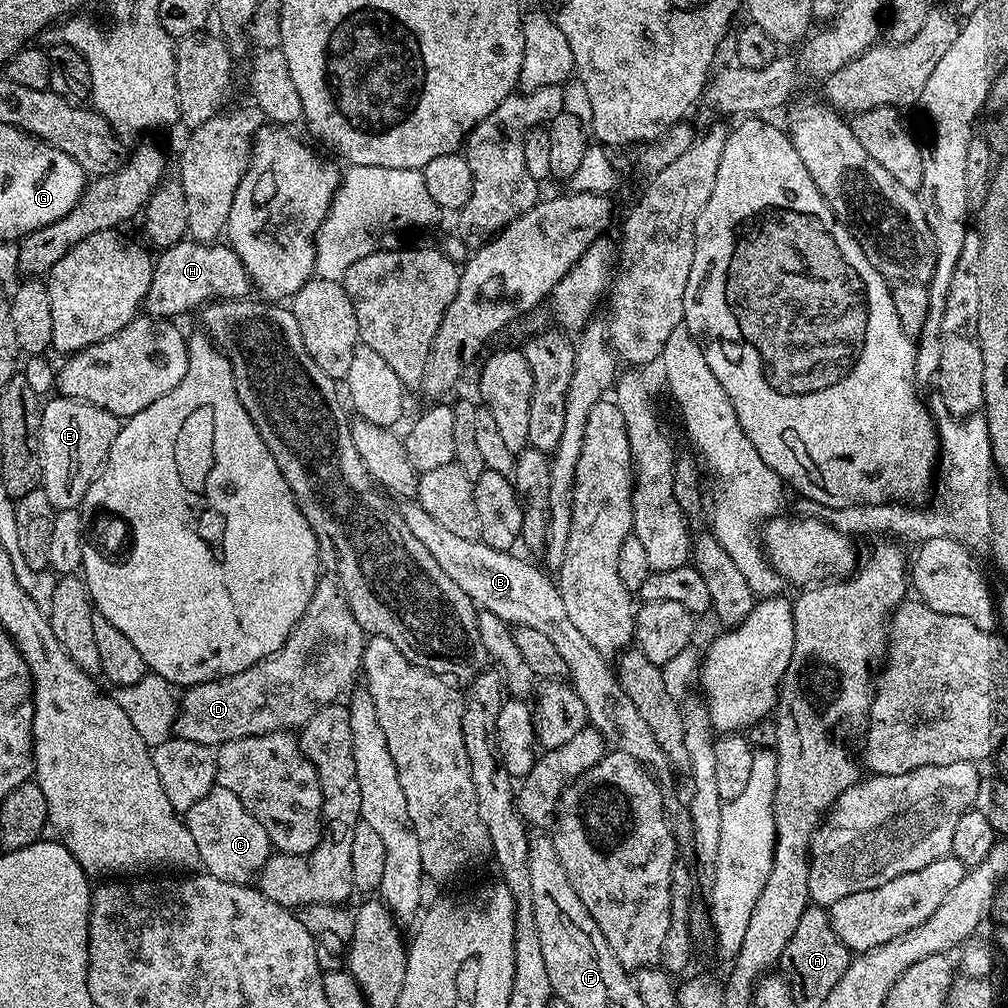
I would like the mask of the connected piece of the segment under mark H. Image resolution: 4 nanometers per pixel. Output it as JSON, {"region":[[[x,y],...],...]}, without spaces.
{"region":[[[191,238],[179,240],[155,257],[150,278],[150,290],[142,308],[147,315],[177,318],[183,312],[199,309],[213,300],[242,300],[253,291],[238,253],[224,242],[201,242]]]}

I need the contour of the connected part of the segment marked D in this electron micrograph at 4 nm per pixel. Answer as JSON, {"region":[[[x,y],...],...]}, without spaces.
{"region":[[[322,578],[316,583],[306,614],[278,651],[238,674],[189,684],[183,689],[173,733],[181,740],[219,746],[234,738],[303,726],[322,706],[337,703],[340,695],[353,687],[352,679],[357,679],[364,662],[365,643],[366,634],[354,622],[344,591],[335,579]]]}

